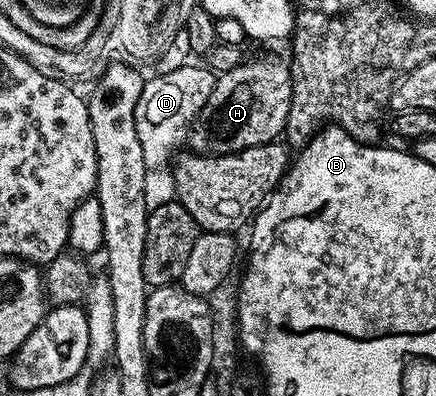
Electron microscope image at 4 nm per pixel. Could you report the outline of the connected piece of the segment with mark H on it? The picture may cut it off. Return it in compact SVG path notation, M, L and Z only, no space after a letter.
M257 57L254 61L242 60L241 64L231 71L220 74L214 80L209 101L201 109L201 114L197 116L189 130L188 148L194 153L222 157L228 153L238 153L247 147L266 145L269 141L278 140L285 132L291 95L288 64L276 65L265 57Z

